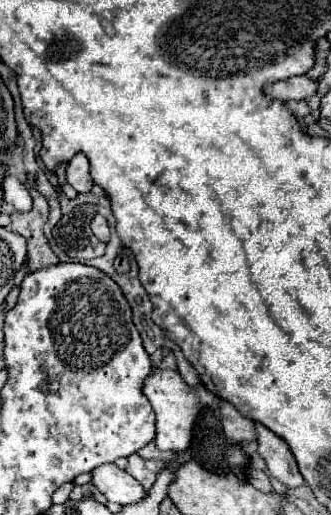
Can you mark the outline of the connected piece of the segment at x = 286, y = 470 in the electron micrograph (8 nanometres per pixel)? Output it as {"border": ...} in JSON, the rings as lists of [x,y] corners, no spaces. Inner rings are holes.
{"border":[[[254,424],[256,426],[256,442],[258,442],[258,454],[266,460],[266,466],[270,470],[270,476],[278,478],[286,488],[296,488],[304,484],[302,474],[298,472],[296,460],[288,448],[288,444],[274,436],[266,426]]]}

